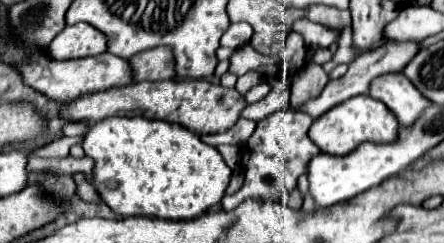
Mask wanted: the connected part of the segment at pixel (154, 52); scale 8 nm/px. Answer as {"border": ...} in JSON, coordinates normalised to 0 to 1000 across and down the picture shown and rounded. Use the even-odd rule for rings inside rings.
{"border":[[[381,193],[318,210],[291,243],[300,333],[358,333],[394,317],[394,243]]]}

